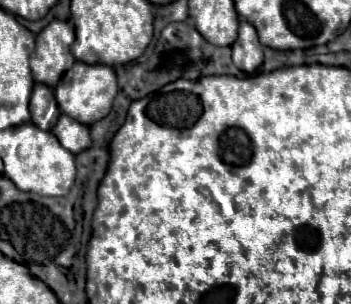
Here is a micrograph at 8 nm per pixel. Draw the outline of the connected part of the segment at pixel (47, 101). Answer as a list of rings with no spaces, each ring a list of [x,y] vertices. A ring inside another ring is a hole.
[[[42,84],[34,86],[32,98],[30,98],[30,114],[32,114],[32,122],[38,128],[52,130],[52,126],[60,116],[60,110],[56,106],[54,90],[50,86],[42,86]]]

